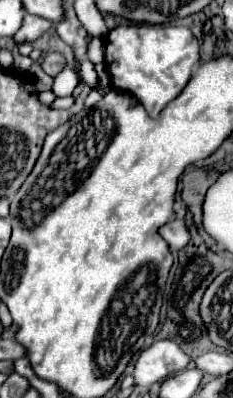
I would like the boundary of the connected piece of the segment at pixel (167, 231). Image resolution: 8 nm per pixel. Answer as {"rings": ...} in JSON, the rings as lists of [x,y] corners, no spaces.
{"rings":[[[171,219],[163,227],[159,227],[159,235],[169,243],[173,251],[179,251],[189,241],[189,231],[181,219]]]}

